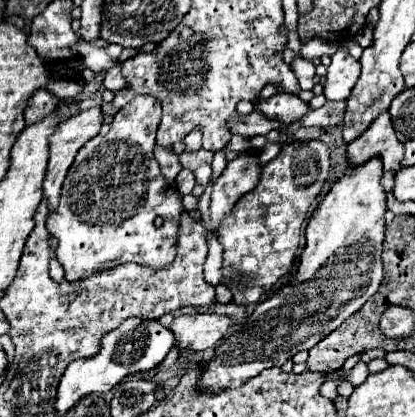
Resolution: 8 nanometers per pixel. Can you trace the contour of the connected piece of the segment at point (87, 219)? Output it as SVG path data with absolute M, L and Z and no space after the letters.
M137 95L113 117L111 131L105 137L97 135L77 151L61 189L59 207L47 219L49 233L59 241L57 261L63 265L67 281L77 281L95 271L111 269L127 261L147 265L151 269L161 269L173 261L177 221L183 213L183 205L177 185L161 177L159 163L153 157L159 119L159 101L151 95Z

